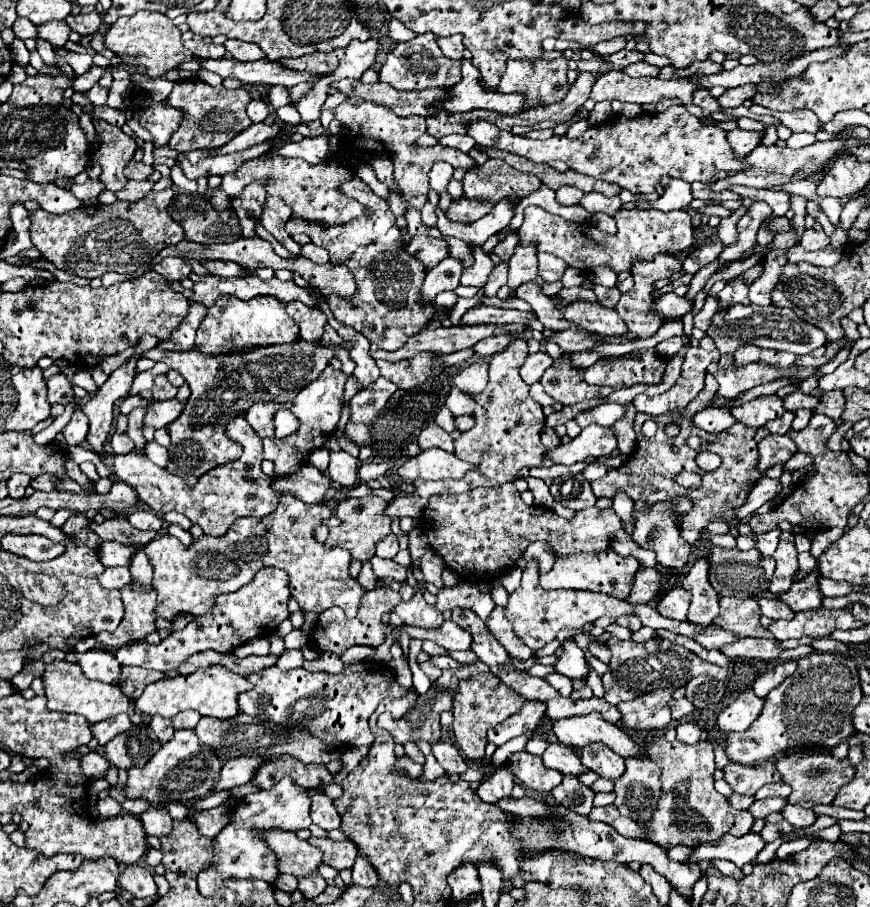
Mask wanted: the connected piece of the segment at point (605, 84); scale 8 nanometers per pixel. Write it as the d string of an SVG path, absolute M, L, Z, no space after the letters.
M609 71L601 75L591 87L593 101L625 101L625 103L657 103L661 99L681 99L685 105L691 103L691 95L699 89L699 85L691 85L687 79L663 81L663 79L633 79L623 71Z

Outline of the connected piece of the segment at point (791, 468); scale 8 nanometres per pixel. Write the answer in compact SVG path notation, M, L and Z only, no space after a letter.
M797 451L785 464L784 471L792 473L810 465L812 462L810 455Z

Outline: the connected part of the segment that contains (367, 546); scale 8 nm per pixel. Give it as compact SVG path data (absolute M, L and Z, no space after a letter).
M361 497L361 499L343 499L339 501L335 515L341 519L339 527L329 529L329 537L325 541L325 547L345 547L349 549L351 557L357 557L361 563L371 559L375 555L375 543L391 533L391 519L385 515L387 503L379 497Z

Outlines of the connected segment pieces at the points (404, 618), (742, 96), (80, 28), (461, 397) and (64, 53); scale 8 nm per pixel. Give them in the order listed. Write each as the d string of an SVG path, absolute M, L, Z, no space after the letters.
M415 593L413 599L407 603L399 603L395 607L395 613L399 615L403 625L413 625L413 627L423 627L423 629L441 627L445 621L443 613L437 607L427 605L421 593Z
M743 85L743 87L727 89L719 97L719 103L723 107L737 107L737 105L743 105L743 101L747 101L747 99L753 99L753 95L755 95L755 85Z
M97 11L91 13L79 13L79 15L67 15L65 23L71 27L71 31L77 31L79 35L91 35L101 29L103 21Z
M455 385L451 387L445 405L451 409L451 413L455 417L459 417L459 415L471 415L471 411L475 409L475 403L471 403L471 397L467 397L465 393L461 393Z
M61 47L61 49L57 49L57 55L69 61L69 65L71 65L73 71L75 71L75 75L85 75L85 73L91 71L91 59L93 59L93 57L91 57L89 53L85 53L85 51L75 53L75 51L67 51L67 49Z

